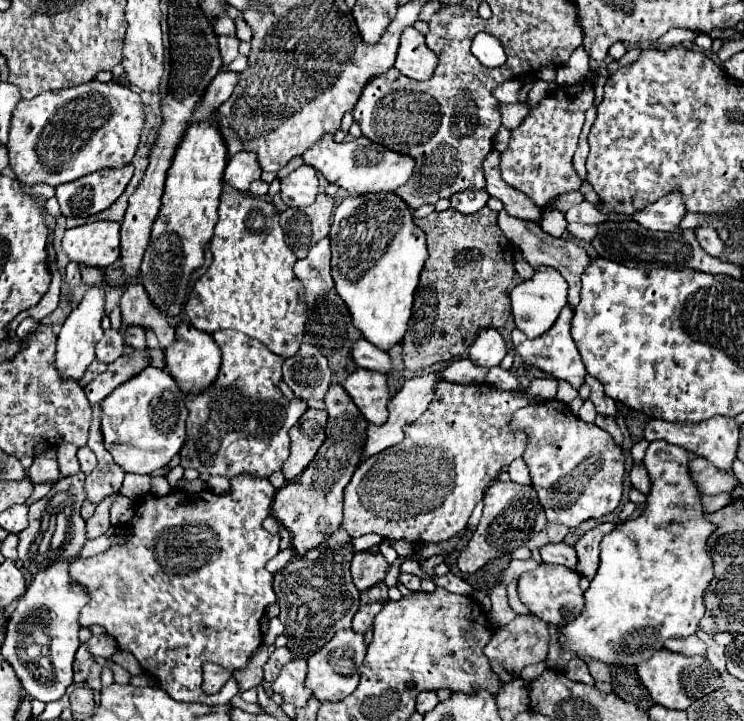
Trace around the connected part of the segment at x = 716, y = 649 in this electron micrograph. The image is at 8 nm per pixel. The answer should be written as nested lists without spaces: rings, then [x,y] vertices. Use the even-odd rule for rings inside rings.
[[[697,629],[697,633],[695,633],[705,645],[707,645],[707,653],[705,653],[705,659],[719,671],[719,673],[727,673],[725,671],[725,647],[721,647],[721,645],[717,645],[715,641],[713,641],[713,635],[709,635],[709,633],[703,633],[701,629]]]

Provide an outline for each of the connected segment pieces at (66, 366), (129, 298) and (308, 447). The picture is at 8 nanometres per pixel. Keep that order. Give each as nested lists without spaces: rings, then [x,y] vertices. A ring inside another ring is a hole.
[[[89,287],[83,301],[79,303],[79,307],[75,307],[71,311],[71,315],[67,317],[67,321],[63,323],[61,333],[57,337],[57,353],[55,353],[55,369],[59,371],[59,377],[63,381],[69,381],[69,379],[81,381],[87,367],[95,361],[95,345],[103,337],[103,329],[101,329],[103,305],[105,305],[103,289],[101,287]]]
[[[129,285],[127,291],[123,293],[121,297],[121,317],[123,317],[123,327],[121,331],[127,327],[127,325],[139,325],[139,327],[147,327],[151,331],[155,331],[157,339],[163,341],[163,349],[167,349],[173,341],[175,341],[175,329],[169,327],[167,319],[161,315],[161,311],[153,309],[153,303],[149,303],[149,299],[145,299],[145,291],[141,291],[141,285]]]
[[[307,409],[297,425],[291,427],[291,455],[283,465],[287,481],[295,481],[311,463],[325,441],[327,415],[319,409]]]

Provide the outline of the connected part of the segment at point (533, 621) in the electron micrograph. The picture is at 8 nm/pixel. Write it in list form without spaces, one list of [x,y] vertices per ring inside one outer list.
[[[521,615],[521,617],[513,619],[509,625],[495,629],[491,635],[491,641],[485,645],[483,653],[487,655],[491,669],[501,679],[501,683],[509,683],[513,679],[519,679],[519,673],[523,667],[545,661],[547,645],[549,645],[547,623],[537,619],[535,615]]]

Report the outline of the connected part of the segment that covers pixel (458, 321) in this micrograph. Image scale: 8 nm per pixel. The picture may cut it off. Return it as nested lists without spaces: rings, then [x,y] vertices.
[[[483,207],[481,211],[473,215],[461,215],[455,209],[447,211],[433,211],[425,219],[415,219],[415,225],[423,229],[427,239],[427,251],[429,259],[425,261],[419,285],[415,291],[415,303],[413,303],[413,315],[409,321],[409,331],[403,339],[403,357],[405,367],[411,371],[427,369],[441,361],[451,361],[467,353],[469,345],[475,341],[479,329],[487,327],[503,327],[507,323],[507,317],[511,315],[511,301],[509,301],[509,287],[513,283],[513,259],[515,249],[505,239],[503,231],[497,225],[497,213],[493,213],[489,207]]]

